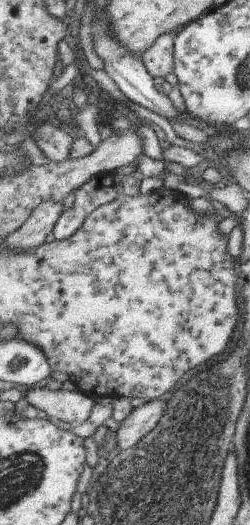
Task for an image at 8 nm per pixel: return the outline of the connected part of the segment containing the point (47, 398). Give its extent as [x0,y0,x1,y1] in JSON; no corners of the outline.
[25,388,96,427]

